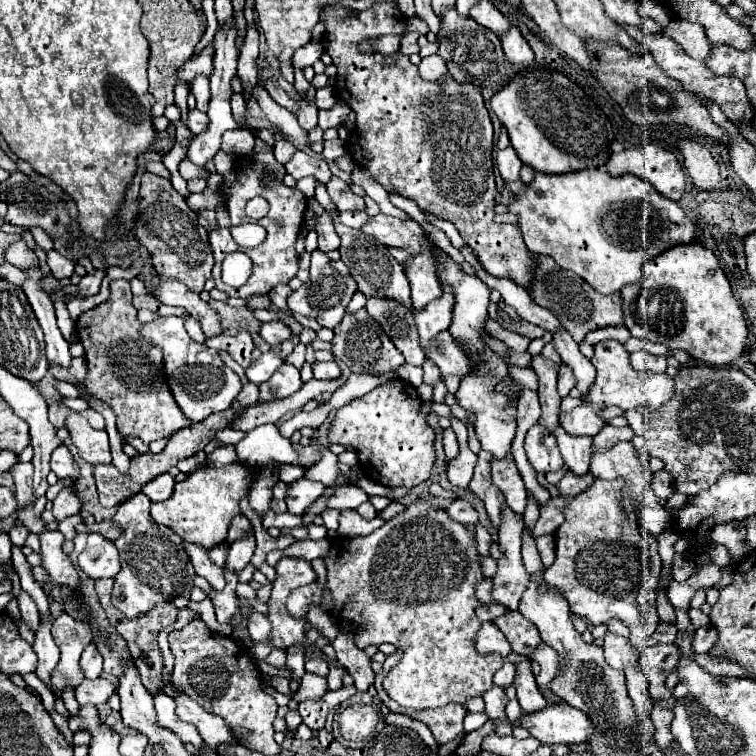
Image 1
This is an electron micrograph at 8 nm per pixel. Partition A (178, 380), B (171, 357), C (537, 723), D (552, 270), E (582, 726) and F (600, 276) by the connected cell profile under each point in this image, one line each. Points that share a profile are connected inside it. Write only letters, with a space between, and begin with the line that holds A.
A B
C E
D
F

